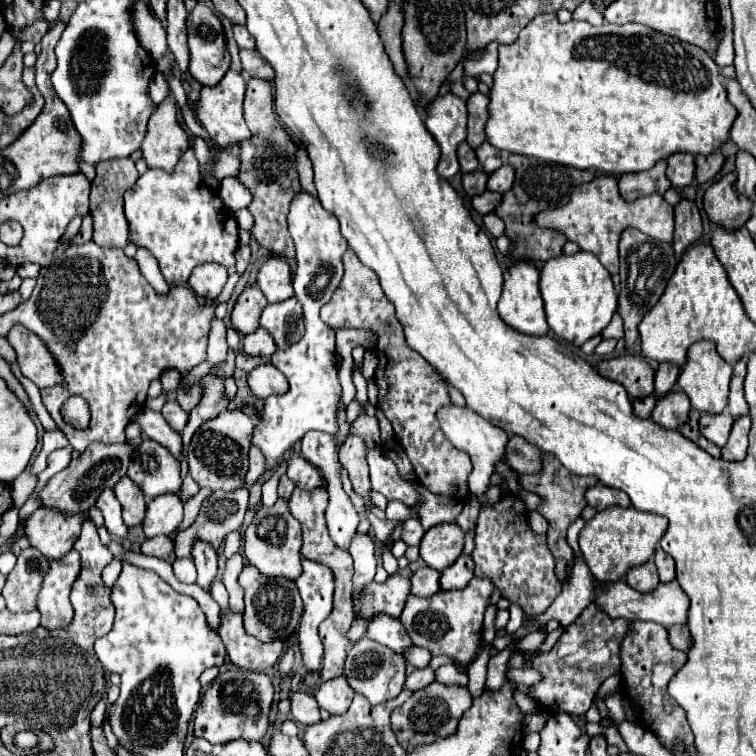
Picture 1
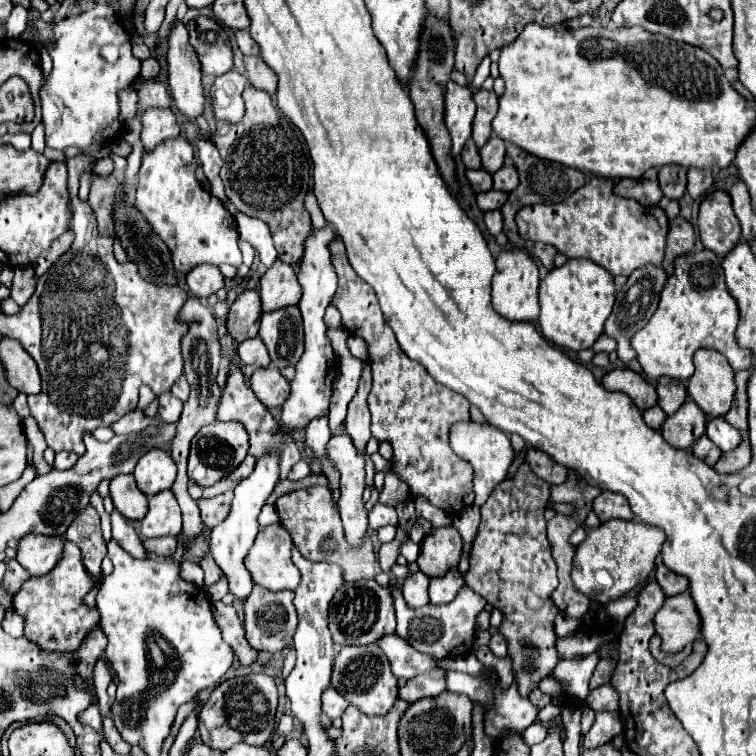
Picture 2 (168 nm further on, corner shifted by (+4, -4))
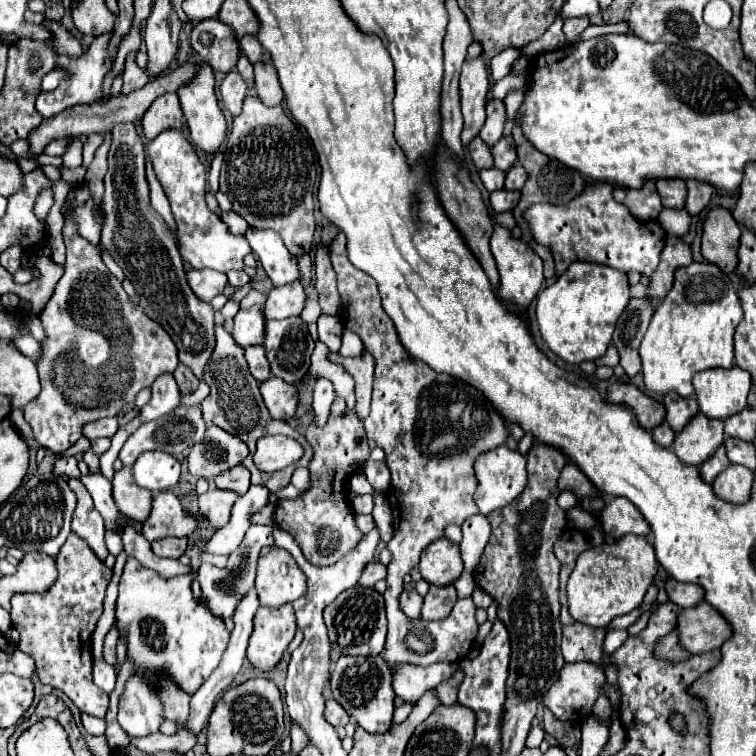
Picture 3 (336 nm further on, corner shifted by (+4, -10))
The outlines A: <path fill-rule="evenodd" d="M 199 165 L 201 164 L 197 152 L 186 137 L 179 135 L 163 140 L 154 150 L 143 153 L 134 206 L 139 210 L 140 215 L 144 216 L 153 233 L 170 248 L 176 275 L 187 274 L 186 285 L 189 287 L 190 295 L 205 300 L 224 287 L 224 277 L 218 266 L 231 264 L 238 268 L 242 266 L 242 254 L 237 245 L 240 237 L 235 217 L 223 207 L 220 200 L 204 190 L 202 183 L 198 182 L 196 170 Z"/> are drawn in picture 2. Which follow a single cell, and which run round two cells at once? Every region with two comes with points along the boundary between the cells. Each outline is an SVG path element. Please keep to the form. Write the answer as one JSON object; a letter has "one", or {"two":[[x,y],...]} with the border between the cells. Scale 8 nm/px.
{"A":{"two":[[217,266],[205,262],[198,263],[187,274]]}}

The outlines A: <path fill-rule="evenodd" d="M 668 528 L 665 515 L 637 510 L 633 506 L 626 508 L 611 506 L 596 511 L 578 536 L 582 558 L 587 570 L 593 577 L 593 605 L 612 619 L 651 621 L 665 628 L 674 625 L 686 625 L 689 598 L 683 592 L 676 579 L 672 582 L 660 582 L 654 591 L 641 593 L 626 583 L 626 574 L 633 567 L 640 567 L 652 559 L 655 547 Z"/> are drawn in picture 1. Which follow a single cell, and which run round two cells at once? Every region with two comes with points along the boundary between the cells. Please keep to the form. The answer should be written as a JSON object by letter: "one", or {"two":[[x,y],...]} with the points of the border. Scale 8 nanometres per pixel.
{"A":{"two":[[593,577],[602,582],[615,582],[619,578],[625,579]]}}

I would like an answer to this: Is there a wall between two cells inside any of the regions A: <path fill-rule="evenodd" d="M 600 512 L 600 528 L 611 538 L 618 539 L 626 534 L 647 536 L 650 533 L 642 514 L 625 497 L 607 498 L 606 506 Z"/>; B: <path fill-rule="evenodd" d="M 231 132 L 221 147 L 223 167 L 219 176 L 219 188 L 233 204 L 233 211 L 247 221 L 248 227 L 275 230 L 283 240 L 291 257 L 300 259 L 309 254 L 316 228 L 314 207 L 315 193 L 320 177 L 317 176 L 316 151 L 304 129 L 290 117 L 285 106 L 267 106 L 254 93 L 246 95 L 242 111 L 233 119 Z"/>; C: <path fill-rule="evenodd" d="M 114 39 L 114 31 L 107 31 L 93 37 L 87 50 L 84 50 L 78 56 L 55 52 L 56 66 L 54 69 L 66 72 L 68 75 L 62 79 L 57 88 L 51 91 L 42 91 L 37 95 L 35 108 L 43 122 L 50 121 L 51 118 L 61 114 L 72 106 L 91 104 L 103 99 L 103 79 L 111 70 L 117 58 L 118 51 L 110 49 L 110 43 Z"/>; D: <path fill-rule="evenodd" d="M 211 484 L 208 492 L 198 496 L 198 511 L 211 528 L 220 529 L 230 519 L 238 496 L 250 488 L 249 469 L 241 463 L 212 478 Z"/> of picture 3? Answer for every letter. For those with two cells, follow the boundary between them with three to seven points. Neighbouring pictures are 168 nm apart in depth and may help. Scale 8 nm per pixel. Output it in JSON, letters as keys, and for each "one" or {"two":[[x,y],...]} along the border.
{"A":"one","B":"one","C":"one","D":{"two":[[211,485],[221,489],[232,490],[238,495]]}}

